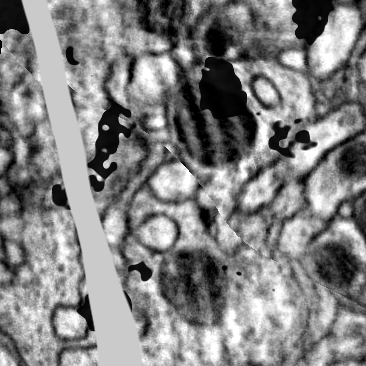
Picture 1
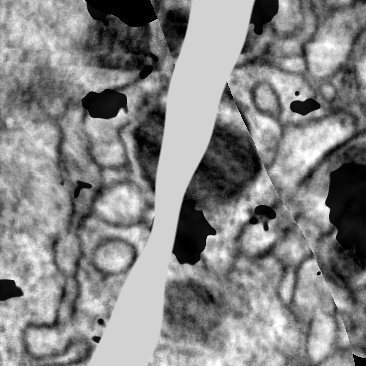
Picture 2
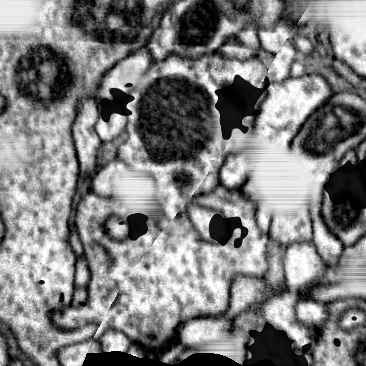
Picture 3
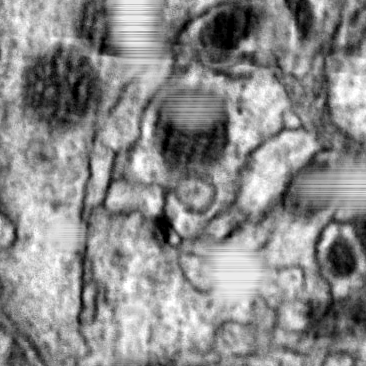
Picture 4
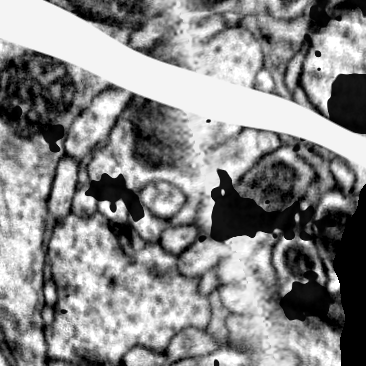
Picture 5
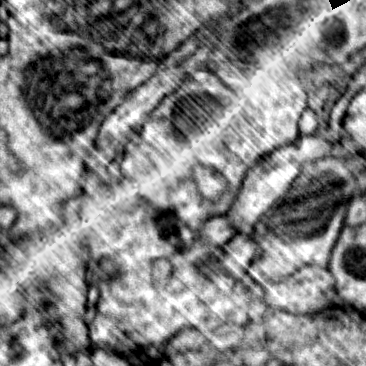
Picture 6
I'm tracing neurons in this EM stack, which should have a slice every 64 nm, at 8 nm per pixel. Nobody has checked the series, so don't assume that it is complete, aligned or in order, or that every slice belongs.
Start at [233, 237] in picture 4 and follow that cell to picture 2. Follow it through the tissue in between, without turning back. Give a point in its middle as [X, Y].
[297, 244]

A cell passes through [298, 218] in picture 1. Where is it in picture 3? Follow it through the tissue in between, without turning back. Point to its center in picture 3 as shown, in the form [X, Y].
[292, 223]

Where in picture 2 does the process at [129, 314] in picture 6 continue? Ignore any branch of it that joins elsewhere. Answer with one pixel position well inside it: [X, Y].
[195, 349]

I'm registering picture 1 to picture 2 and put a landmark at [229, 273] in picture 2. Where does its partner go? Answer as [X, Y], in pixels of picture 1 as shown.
[237, 247]

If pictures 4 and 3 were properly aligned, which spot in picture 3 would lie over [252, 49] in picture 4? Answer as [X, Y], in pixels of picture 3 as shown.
[234, 30]

